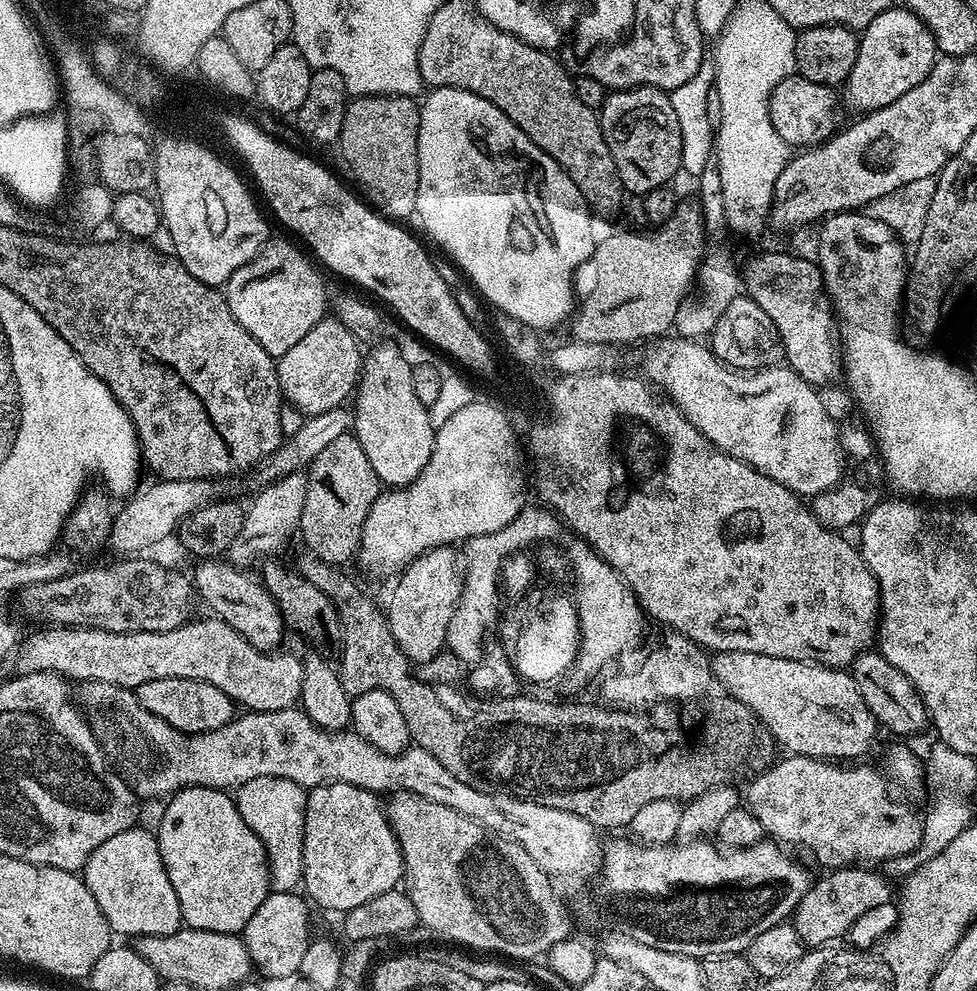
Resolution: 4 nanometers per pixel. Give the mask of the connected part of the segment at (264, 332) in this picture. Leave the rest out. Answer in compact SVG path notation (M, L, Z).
M272 238L249 264L234 270L228 283L223 285L230 314L274 358L286 354L290 346L306 338L317 322L325 319L324 307L327 304L329 307L330 296L328 300L324 280L316 273L317 265L309 260L290 241Z

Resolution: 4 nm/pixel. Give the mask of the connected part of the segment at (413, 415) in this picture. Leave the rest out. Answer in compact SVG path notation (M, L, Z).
M394 343L380 344L372 353L365 355L360 370L360 383L354 393L355 427L354 435L362 442L374 474L384 486L405 486L412 484L422 474L423 468L430 462L432 448L435 446L434 423L422 396L416 393L413 367L400 356L401 349Z

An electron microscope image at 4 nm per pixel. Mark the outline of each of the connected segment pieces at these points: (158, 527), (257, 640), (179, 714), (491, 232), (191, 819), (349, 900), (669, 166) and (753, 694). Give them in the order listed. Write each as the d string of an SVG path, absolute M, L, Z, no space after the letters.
M178 479L178 480L158 480L156 484L152 485L148 490L139 495L137 493L131 497L125 504L127 504L121 511L120 509L115 513L112 522L111 538L109 540L109 547L114 548L120 552L119 555L126 556L129 554L138 554L140 550L152 547L154 544L162 541L177 531L177 528L187 518L189 518L198 509L204 508L206 504L211 503L215 497L215 485L204 479Z
M206 558L192 573L193 587L201 598L215 611L219 619L224 620L256 649L264 652L275 651L286 629L281 612L273 596L265 590L263 583L250 578L248 575L216 558Z
M158 678L135 689L135 693L147 712L162 718L181 734L213 732L215 728L231 724L234 719L234 701L222 694L218 686L210 686L210 682L198 682L190 678Z
M433 88L427 93L429 96L423 97L420 104L420 125L418 126L418 202L416 203L415 215L420 216L426 231L432 235L432 240L436 244L441 244L453 265L470 281L471 287L485 301L488 300L497 309L497 313L518 318L518 322L528 325L533 330L540 328L552 328L555 324L560 324L569 319L574 311L574 277L576 271L586 258L597 246L598 236L592 233L592 220L594 213L585 202L584 196L578 190L578 186L566 174L566 170L550 154L546 154L498 106L486 102L473 92L458 90L457 88Z
M182 788L165 804L160 829L154 835L178 894L183 923L198 930L243 933L274 884L264 843L250 831L227 791Z
M321 784L308 792L308 809L304 815L304 875L302 888L313 905L321 904L332 912L347 914L397 887L405 879L404 851L388 819L381 797L353 784Z
M622 88L612 90L604 97L604 104L598 109L602 134L606 138L606 146L610 146L610 154L614 154L614 166L618 170L618 178L622 182L625 193L632 192L637 198L643 198L655 188L665 187L681 171L682 134L678 130L678 122L674 118L668 103L669 93L663 88Z
M749 652L719 653L712 660L712 670L719 687L755 712L785 753L856 762L876 740L878 723L858 692L851 671Z

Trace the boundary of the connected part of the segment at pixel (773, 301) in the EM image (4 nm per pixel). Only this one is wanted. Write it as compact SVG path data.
M776 252L773 256L760 256L748 268L747 295L770 316L770 320L777 327L787 367L792 368L806 383L813 386L832 384L839 376L841 379L842 336L838 331L838 320L828 298L828 291L824 288L824 276L820 273L819 263L812 261L811 264L800 256L787 256L784 252Z

